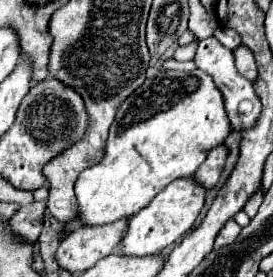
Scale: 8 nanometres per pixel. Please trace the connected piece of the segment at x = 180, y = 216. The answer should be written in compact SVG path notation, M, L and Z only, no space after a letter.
M183 177L169 183L145 209L141 209L137 215L131 217L127 235L121 243L121 253L137 255L137 257L155 255L167 245L171 245L173 241L177 241L183 233L191 229L193 221L201 213L205 205L205 195L207 195L207 189L201 187L201 183L197 183L193 177Z

